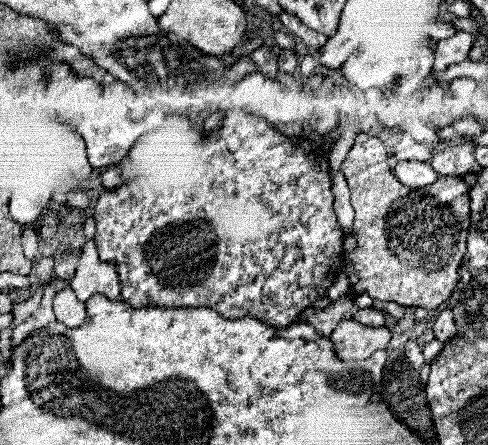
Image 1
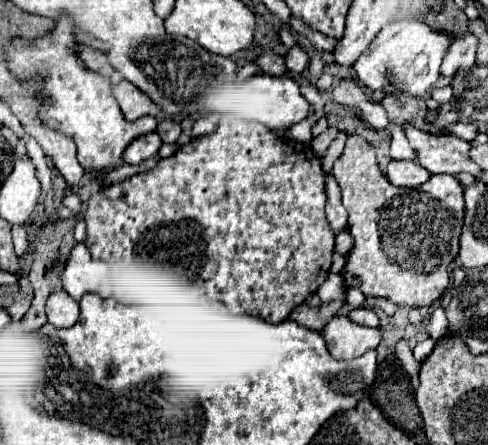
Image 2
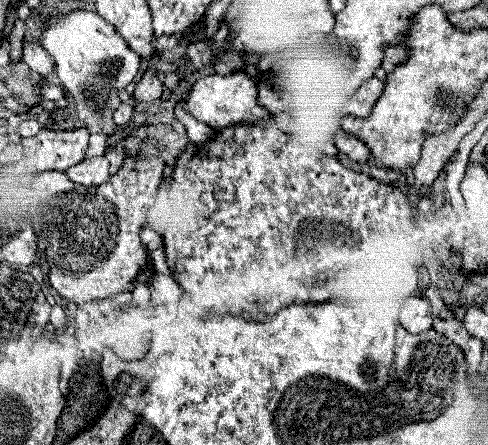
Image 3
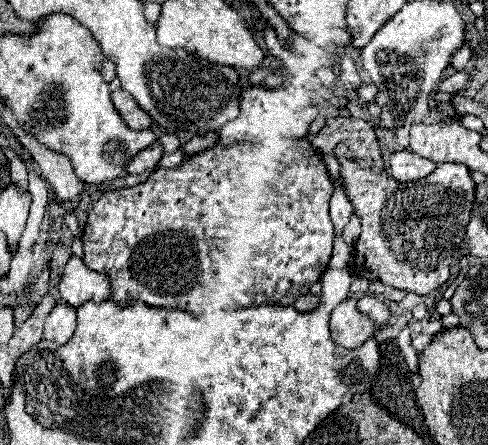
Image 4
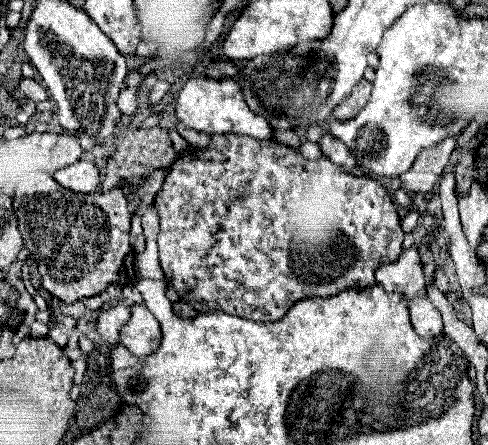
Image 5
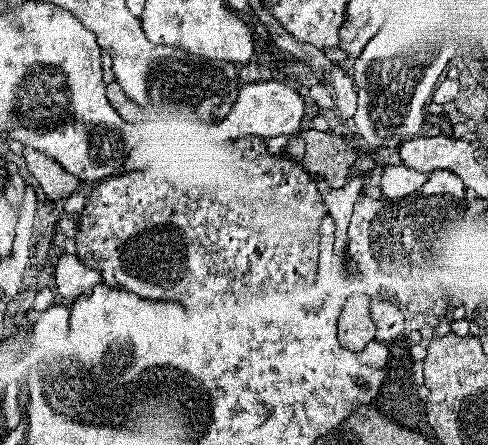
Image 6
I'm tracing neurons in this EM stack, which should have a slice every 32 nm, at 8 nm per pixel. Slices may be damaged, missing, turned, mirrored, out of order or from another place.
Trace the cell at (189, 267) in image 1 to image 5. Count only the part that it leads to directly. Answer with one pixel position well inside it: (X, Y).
(246, 228)

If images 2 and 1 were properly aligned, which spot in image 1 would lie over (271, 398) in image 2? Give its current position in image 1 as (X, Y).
(279, 399)

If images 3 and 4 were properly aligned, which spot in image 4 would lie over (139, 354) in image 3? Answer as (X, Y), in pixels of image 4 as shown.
(341, 344)

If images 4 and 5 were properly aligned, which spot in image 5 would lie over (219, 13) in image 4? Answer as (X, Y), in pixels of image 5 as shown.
(265, 4)

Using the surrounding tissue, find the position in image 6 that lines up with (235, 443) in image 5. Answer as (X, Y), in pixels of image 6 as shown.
(262, 440)

